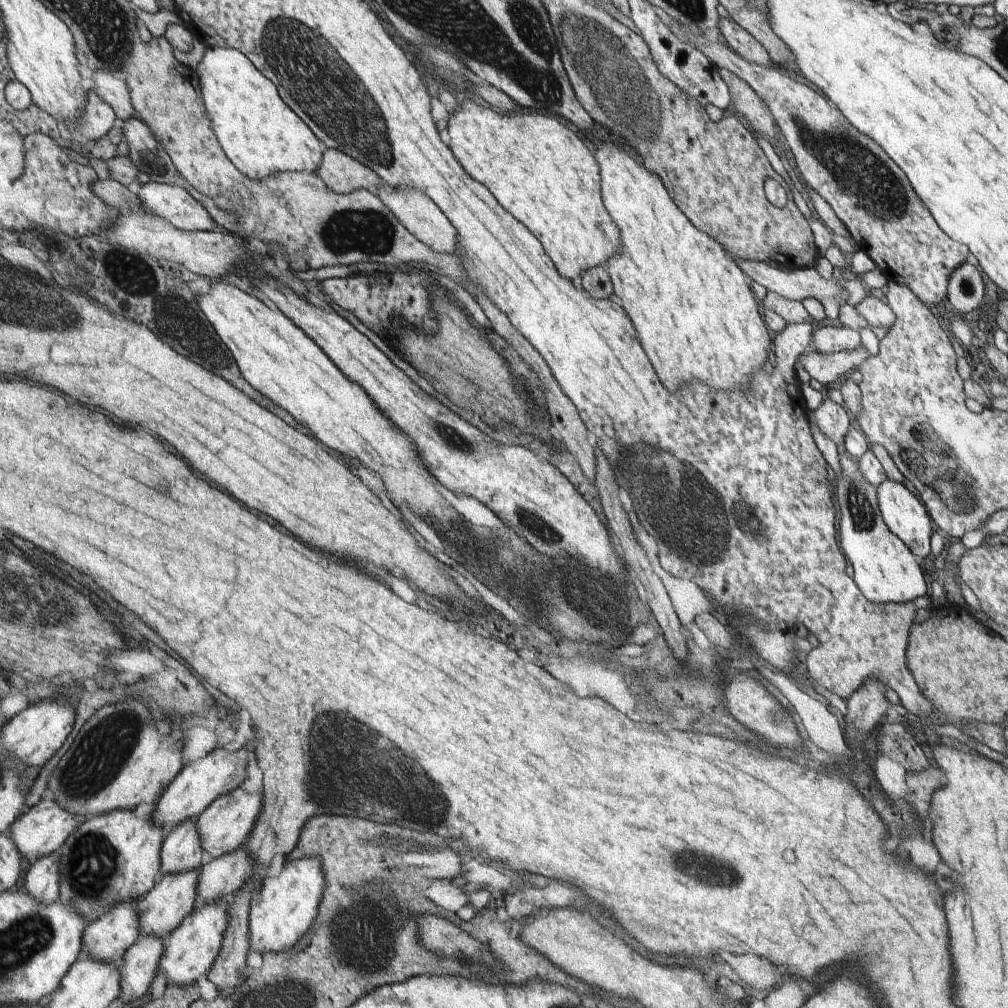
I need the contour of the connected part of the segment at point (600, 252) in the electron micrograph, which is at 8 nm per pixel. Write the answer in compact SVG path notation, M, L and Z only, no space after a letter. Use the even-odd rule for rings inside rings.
M463 95L460 106L448 119L452 152L466 171L485 184L516 220L522 221L541 241L554 261L559 275L572 281L580 279L588 269L605 266L621 252L621 230L607 211L602 195L602 176L595 156L596 144L568 120L560 120L548 112L494 112Z

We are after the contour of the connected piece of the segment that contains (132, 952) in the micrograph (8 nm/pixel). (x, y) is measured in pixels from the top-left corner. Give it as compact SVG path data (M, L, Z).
M140 936L138 942L128 948L123 959L118 962L123 1000L130 1003L148 992L157 974L165 942L156 937Z

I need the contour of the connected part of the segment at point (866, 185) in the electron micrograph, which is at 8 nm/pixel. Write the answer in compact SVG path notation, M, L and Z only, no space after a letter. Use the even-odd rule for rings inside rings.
M664 16L663 20L680 40L702 51L713 64L718 66L719 70L734 73L765 100L781 134L786 137L788 146L795 156L800 176L830 204L836 216L858 242L857 246L874 260L884 276L889 281L908 286L916 298L927 307L942 303L947 296L950 275L965 263L969 248L952 240L938 226L928 207L914 192L904 171L876 144L876 141L853 127L837 108L830 106L830 102L810 86L781 74L780 67L769 68L748 62L729 46L720 42L710 43L702 32L691 30L670 16Z

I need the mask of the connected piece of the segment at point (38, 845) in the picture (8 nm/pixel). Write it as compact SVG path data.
M55 800L40 801L29 812L20 815L20 820L15 820L11 824L10 836L15 842L16 848L22 856L28 857L28 860L34 860L40 857L54 856L60 852L63 843L66 842L68 836L81 823L84 817L70 814L64 810Z

